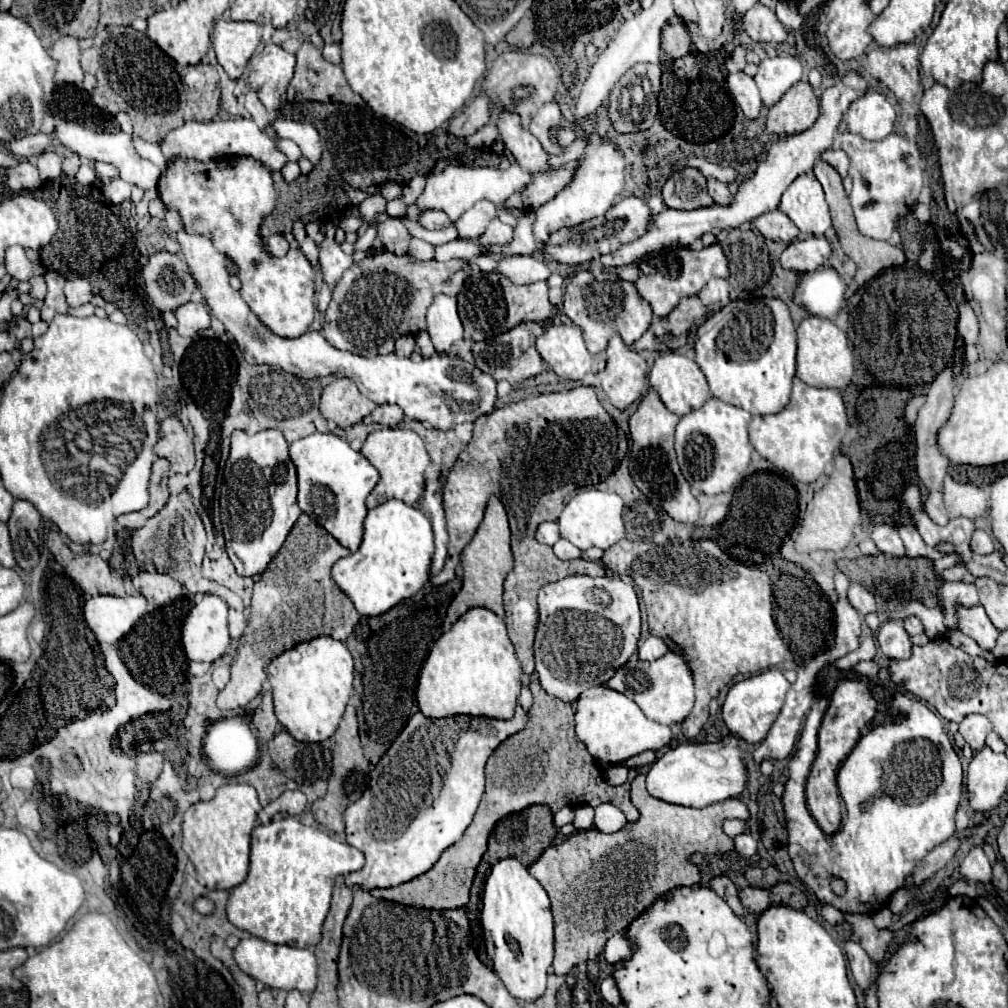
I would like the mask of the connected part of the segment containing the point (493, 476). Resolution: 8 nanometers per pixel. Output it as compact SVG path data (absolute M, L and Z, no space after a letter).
M594 387L544 393L478 417L474 421L472 441L460 453L442 487L450 535L448 561L452 565L458 565L462 549L476 533L488 497L500 497L502 505L506 507L512 531L510 547L514 555L514 567L504 581L504 611L510 641L526 675L532 675L534 671L532 643L538 625L536 593L540 587L568 575L596 577L606 573L598 561L582 557L568 561L558 559L550 545L542 545L534 539L536 527L542 521L556 521L564 499L580 483L604 481L614 471L616 449L616 423L600 405Z

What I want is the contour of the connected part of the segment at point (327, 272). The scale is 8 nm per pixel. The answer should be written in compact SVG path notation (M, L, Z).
M324 239L324 243L320 245L320 269L324 283L328 287L334 287L350 265L352 265L352 257L346 255L334 239Z

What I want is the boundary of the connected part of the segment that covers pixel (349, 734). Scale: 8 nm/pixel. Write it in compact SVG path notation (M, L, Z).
M348 705L338 731L330 737L330 743L332 743L332 775L328 779L328 793L326 793L324 799L318 799L318 801L312 803L312 815L328 831L342 833L344 831L344 819L342 819L344 809L352 801L360 799L362 793L368 787L368 761L362 755L362 745L360 745L360 737L358 737L358 723L356 723L354 705Z

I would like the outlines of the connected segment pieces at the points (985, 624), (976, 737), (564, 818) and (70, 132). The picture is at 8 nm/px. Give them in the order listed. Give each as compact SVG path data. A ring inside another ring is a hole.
M958 605L956 619L958 619L958 629L968 637L972 637L982 649L988 649L988 651L994 649L1000 631L990 623L982 605L974 605L974 607Z
M968 715L962 723L960 723L960 733L966 739L966 743L974 749L980 751L984 747L984 739L986 735L992 731L992 725L988 721L988 717L984 715Z
M562 807L556 815L554 815L554 825L560 829L562 825L566 823L572 823L574 821L574 809L572 807Z
M60 121L54 135L58 137L58 141L68 147L70 151L78 153L82 159L90 159L90 161L104 161L104 163L110 163L118 169L118 177L122 177L124 181L140 187L140 189L152 189L156 187L158 183L158 177L160 177L160 169L148 161L148 159L142 159L138 155L138 151L134 149L134 143L132 143L132 137L118 131L118 133L96 133L96 131L90 131L78 123L70 123L70 121Z

